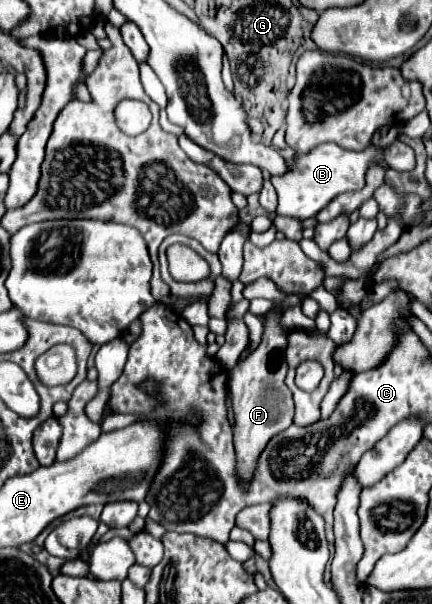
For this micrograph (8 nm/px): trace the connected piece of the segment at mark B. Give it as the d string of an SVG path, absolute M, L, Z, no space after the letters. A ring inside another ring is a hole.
M324 143L314 147L310 153L296 160L294 171L284 177L272 177L272 185L278 193L278 215L294 217L294 219L310 219L318 211L322 211L334 197L346 191L360 191L364 187L364 175L372 163L388 169L384 161L384 151L368 145L364 151L346 151L334 143Z

